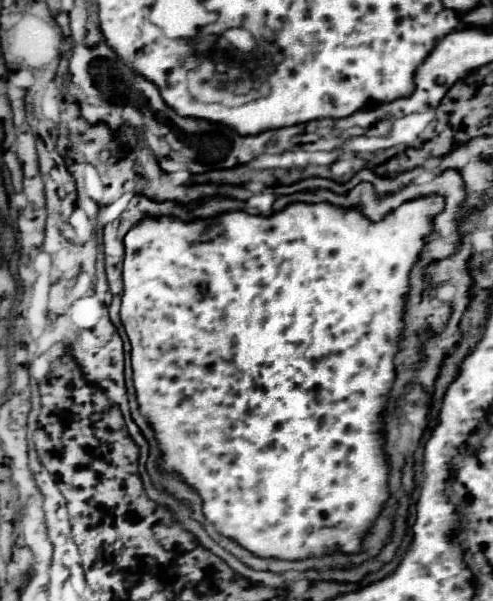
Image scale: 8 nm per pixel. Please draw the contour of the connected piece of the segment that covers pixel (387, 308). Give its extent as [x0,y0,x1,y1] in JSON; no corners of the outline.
[120,195,444,561]

